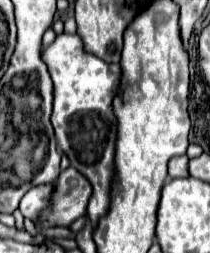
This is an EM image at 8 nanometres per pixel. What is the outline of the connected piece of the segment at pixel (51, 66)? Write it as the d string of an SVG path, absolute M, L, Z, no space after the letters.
M58 34L56 40L42 52L42 62L48 66L48 74L54 82L54 112L52 112L52 126L56 132L58 148L68 156L70 166L74 166L90 184L92 196L88 202L88 216L92 226L98 224L98 218L106 210L106 192L110 192L110 168L114 168L114 134L116 134L116 120L110 112L110 104L114 92L118 88L118 64L110 66L94 54L86 54L82 48L82 40L78 34Z

